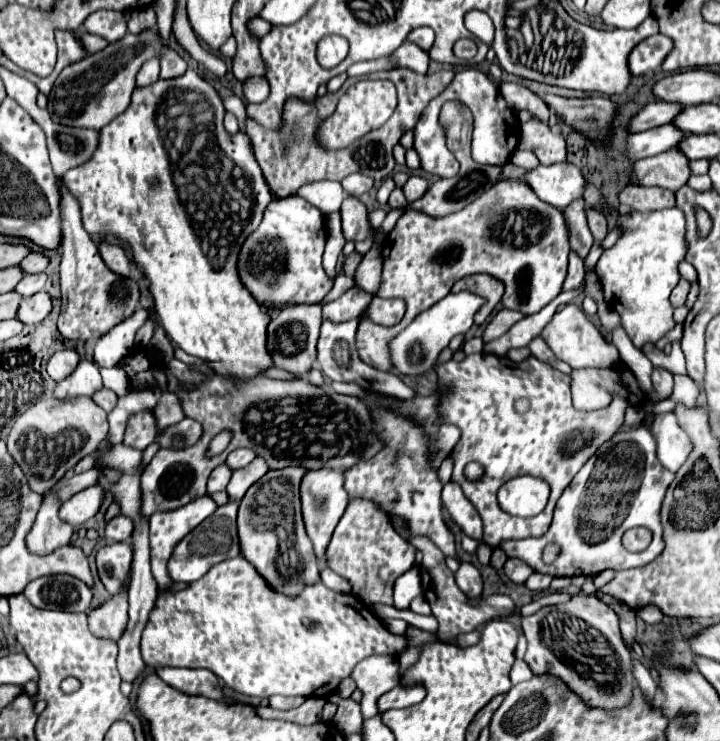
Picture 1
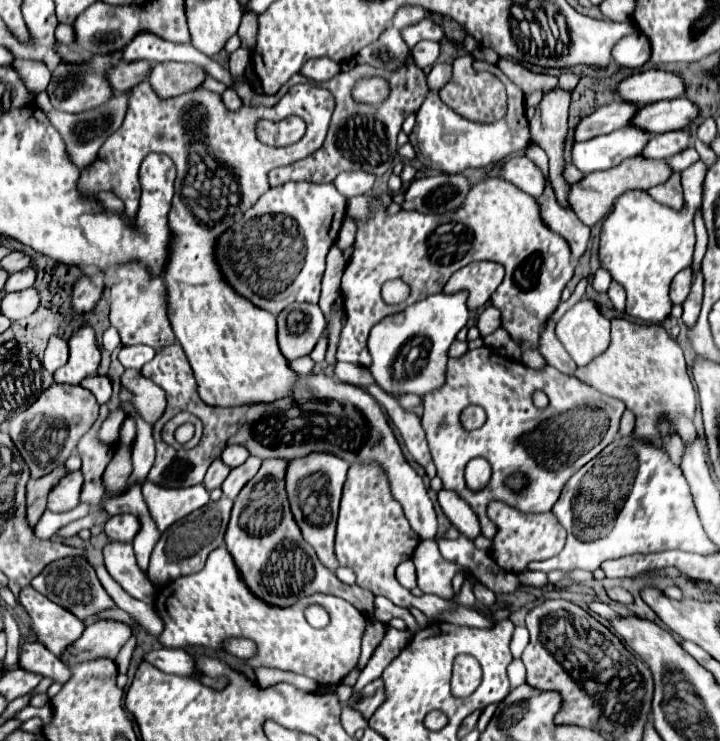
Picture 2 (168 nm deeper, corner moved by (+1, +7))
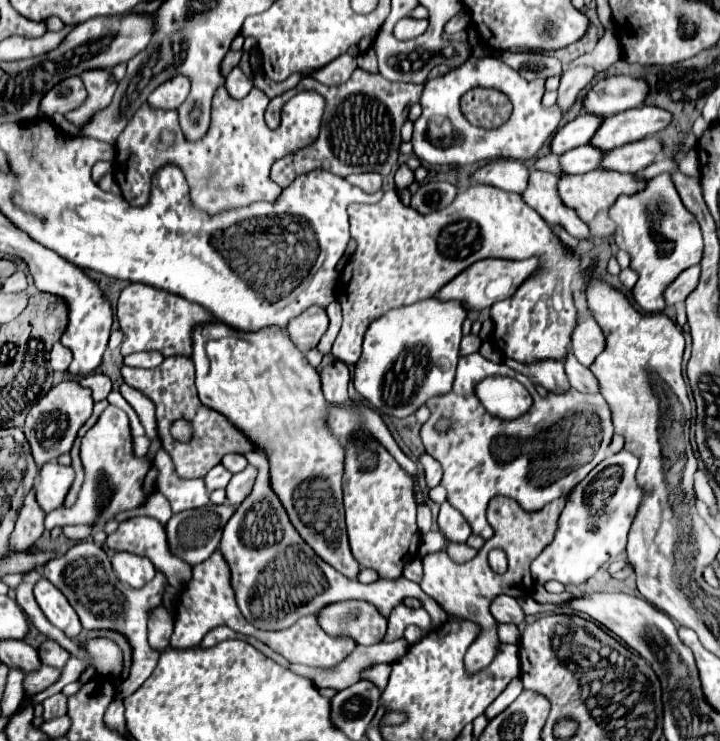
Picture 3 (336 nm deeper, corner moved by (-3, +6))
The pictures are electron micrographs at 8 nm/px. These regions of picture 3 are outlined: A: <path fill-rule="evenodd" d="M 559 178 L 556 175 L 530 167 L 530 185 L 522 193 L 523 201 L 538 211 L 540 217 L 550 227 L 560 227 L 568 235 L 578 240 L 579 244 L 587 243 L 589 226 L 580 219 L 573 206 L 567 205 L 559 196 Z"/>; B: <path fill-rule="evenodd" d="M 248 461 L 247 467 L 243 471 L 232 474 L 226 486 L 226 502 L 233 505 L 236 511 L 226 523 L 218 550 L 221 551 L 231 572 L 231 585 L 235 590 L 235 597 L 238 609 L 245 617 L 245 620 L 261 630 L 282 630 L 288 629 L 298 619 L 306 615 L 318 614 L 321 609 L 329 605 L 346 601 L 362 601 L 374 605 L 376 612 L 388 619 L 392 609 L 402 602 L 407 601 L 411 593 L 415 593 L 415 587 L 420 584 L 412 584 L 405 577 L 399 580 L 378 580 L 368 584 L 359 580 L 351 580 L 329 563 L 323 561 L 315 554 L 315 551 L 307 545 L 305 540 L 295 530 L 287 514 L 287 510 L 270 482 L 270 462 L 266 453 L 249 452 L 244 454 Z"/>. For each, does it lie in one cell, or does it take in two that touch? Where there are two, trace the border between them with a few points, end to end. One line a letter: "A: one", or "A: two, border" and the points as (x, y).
A: one
B: two, border (248, 464), (252, 464), (257, 469), (257, 474), (250, 493), (235, 507)

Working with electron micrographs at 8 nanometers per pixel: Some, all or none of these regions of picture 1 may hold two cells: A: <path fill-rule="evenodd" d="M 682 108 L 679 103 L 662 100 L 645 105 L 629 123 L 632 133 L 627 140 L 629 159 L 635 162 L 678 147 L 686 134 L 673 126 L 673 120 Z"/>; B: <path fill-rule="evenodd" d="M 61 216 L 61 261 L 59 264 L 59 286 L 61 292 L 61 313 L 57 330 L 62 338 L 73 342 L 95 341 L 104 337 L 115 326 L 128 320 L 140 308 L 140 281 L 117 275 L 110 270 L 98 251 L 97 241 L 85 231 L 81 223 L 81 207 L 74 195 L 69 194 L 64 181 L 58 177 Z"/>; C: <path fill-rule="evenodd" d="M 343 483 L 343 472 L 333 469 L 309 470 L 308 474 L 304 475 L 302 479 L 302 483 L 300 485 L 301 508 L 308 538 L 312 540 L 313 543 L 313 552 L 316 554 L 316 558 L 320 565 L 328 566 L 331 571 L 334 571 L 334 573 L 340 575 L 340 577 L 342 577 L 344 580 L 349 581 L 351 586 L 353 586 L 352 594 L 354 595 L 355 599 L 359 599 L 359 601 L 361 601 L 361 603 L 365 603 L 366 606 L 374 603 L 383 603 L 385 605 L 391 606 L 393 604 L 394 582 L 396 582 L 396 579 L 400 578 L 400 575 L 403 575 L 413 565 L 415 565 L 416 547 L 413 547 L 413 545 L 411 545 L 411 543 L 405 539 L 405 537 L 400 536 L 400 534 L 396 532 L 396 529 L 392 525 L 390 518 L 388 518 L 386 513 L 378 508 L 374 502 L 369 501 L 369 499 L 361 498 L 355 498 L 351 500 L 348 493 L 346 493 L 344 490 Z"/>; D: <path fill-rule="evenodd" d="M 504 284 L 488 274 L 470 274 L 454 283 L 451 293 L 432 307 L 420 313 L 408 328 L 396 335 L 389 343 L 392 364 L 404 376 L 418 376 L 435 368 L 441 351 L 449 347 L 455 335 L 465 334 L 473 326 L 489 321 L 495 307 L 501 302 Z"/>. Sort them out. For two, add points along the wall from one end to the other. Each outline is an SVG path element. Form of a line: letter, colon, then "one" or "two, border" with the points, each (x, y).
A: two, border (672, 123), (667, 122), (632, 134)
B: one
C: two, border (350, 499), (325, 549), (324, 565)
D: two, border (451, 292), (466, 289), (482, 298), (484, 303), (475, 313), (474, 325)

